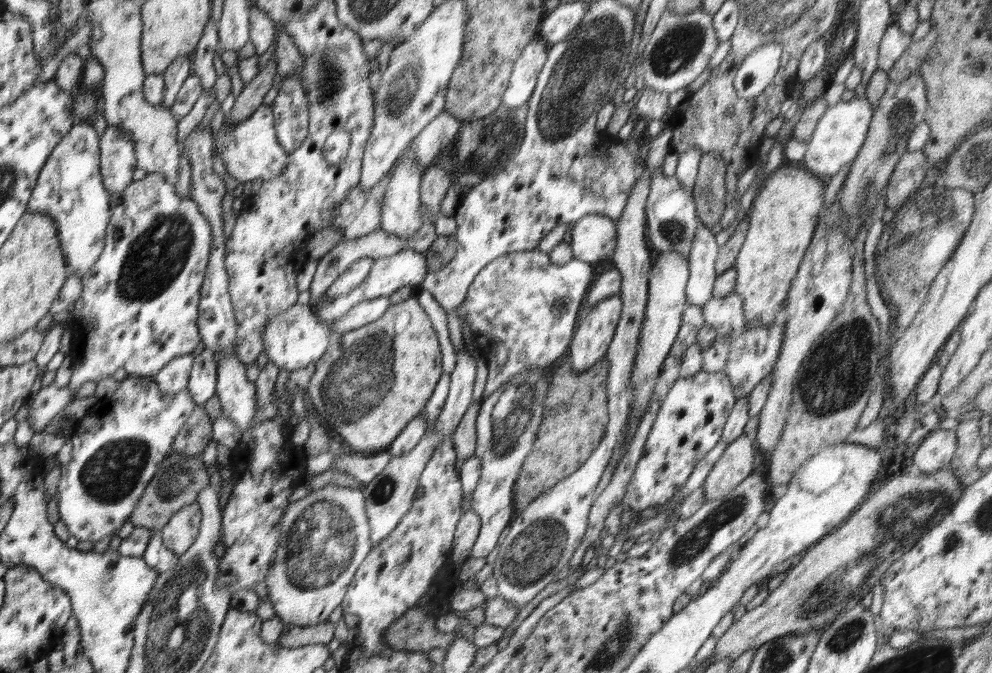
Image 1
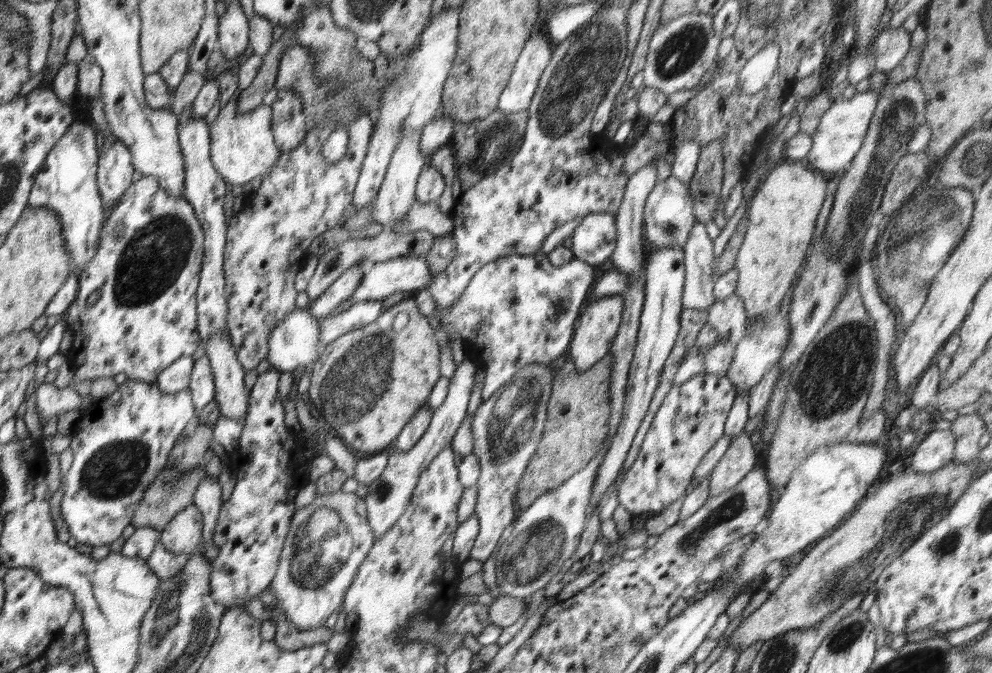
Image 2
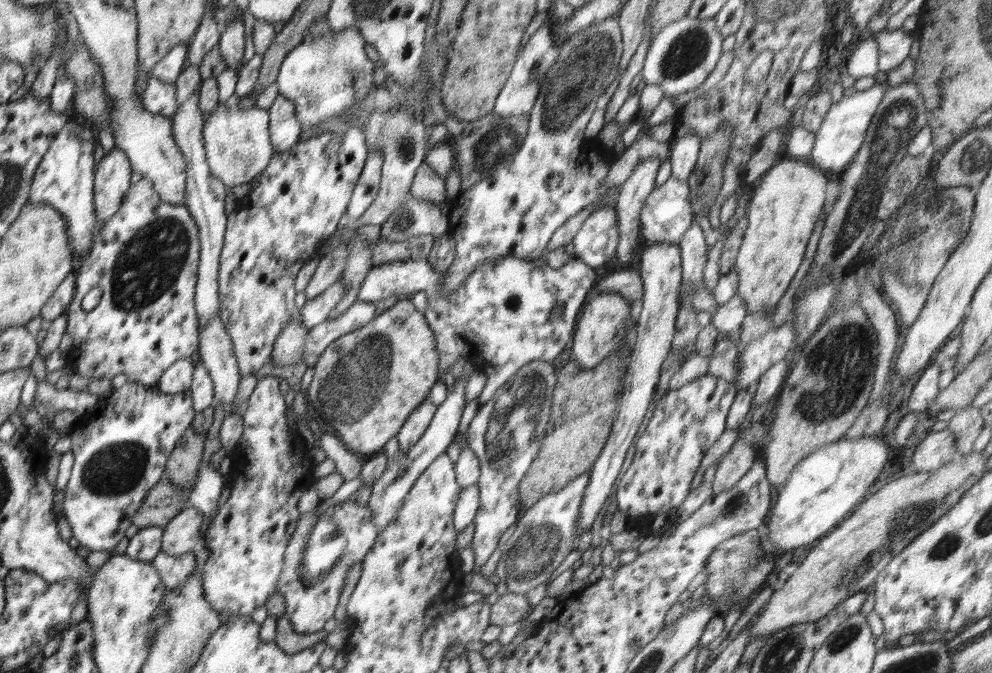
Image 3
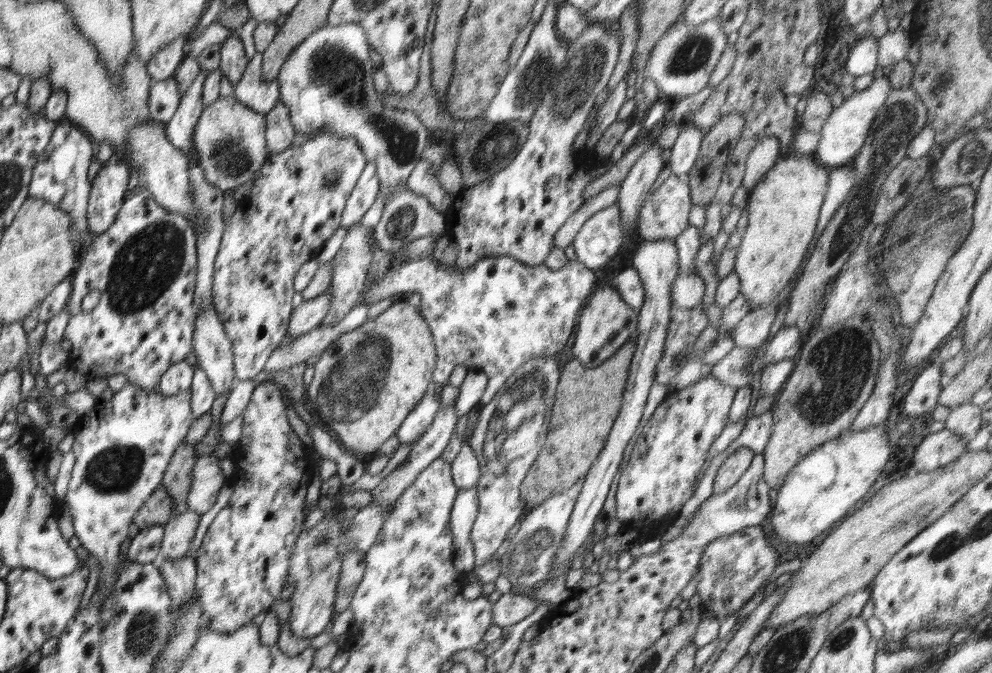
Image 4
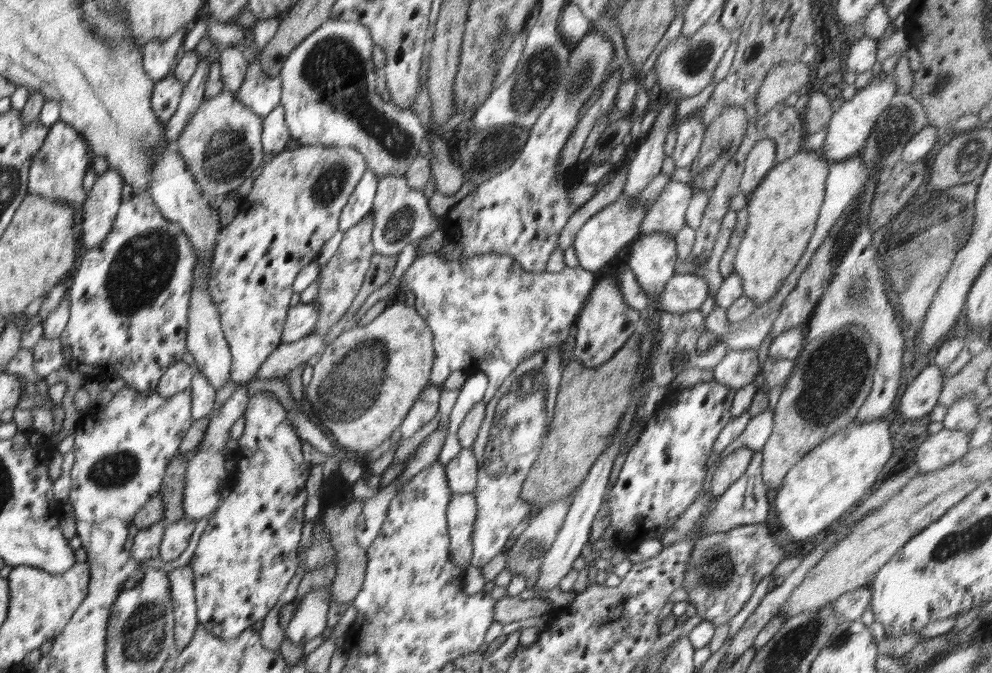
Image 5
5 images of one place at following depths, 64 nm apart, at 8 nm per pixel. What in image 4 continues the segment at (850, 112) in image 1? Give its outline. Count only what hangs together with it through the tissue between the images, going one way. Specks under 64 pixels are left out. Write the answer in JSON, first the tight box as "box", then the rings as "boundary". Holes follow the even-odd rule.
{"box":[812,76,891,170],"boundary":[[[887,76],[875,78],[866,90],[855,92],[850,98],[846,98],[841,106],[834,108],[830,117],[818,132],[820,141],[818,141],[816,151],[812,154],[813,159],[830,170],[852,163],[855,156],[862,149],[868,133],[870,133],[872,123],[876,119],[876,114],[882,109],[882,105],[886,103],[891,89]]]}

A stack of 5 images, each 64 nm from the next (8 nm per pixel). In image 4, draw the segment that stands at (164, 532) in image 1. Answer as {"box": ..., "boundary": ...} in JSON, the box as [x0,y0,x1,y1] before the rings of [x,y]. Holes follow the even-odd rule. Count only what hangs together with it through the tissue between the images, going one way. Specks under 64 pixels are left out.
{"box":[153,509,201,567],"boundary":[[[187,509],[180,516],[172,517],[164,524],[163,539],[153,565],[158,567],[163,560],[182,558],[190,548],[201,515]]]}

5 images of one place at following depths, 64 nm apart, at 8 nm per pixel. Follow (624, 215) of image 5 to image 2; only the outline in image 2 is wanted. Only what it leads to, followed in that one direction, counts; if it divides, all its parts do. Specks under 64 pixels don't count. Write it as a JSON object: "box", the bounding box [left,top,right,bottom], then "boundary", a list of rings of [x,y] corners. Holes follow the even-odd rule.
{"box":[572,213,617,267],"boundary":[[[590,213],[579,222],[572,235],[572,253],[593,267],[611,258],[617,242],[615,214]]]}

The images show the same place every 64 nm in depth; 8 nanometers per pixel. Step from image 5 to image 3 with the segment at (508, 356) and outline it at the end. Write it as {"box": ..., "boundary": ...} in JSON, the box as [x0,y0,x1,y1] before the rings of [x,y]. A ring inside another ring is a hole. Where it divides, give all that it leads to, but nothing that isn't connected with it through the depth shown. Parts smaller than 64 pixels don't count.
{"box":[357,256,597,404],"boundary":[[[514,256],[494,257],[478,265],[455,293],[442,296],[443,274],[434,270],[427,259],[391,261],[376,265],[368,271],[357,300],[376,304],[390,296],[403,294],[411,297],[416,292],[425,292],[427,307],[424,315],[434,333],[435,346],[439,352],[438,381],[443,381],[444,372],[447,368],[451,369],[454,362],[465,360],[486,375],[480,396],[480,404],[486,404],[496,391],[510,378],[514,378],[519,368],[536,360],[553,361],[564,350],[574,332],[574,322],[580,317],[583,306],[593,293],[592,288],[597,282],[594,269],[578,258],[572,258],[564,266],[555,269],[548,266],[544,256],[534,260]]]}

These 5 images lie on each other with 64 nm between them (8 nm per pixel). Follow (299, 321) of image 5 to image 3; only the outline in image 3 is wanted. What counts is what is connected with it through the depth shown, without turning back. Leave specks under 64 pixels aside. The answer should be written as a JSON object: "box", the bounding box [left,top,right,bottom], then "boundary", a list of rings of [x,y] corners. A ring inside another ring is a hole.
{"box":[299,280,345,328],"boundary":[[[343,280],[331,284],[322,294],[312,300],[307,300],[299,310],[299,320],[306,328],[312,328],[328,320],[330,311],[344,296],[345,286]]]}

